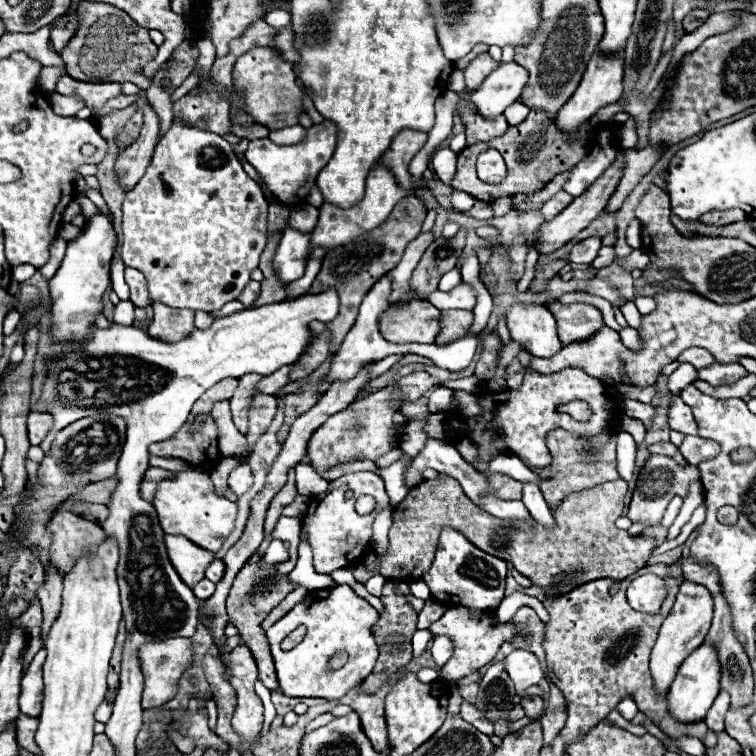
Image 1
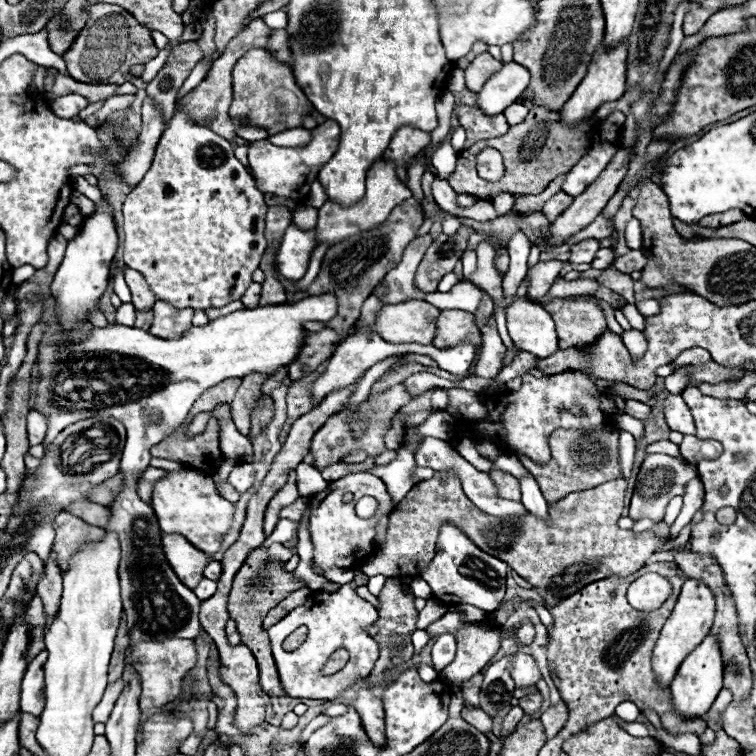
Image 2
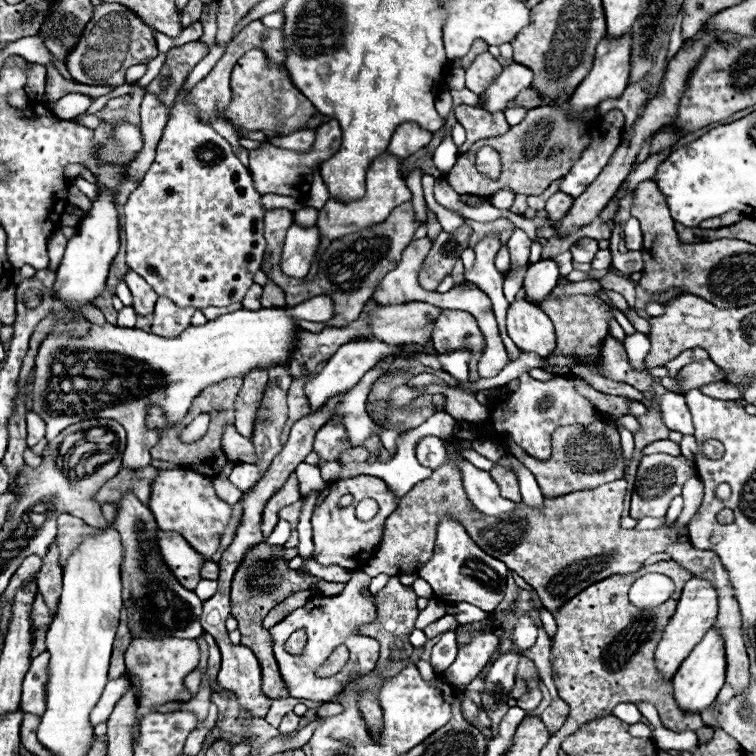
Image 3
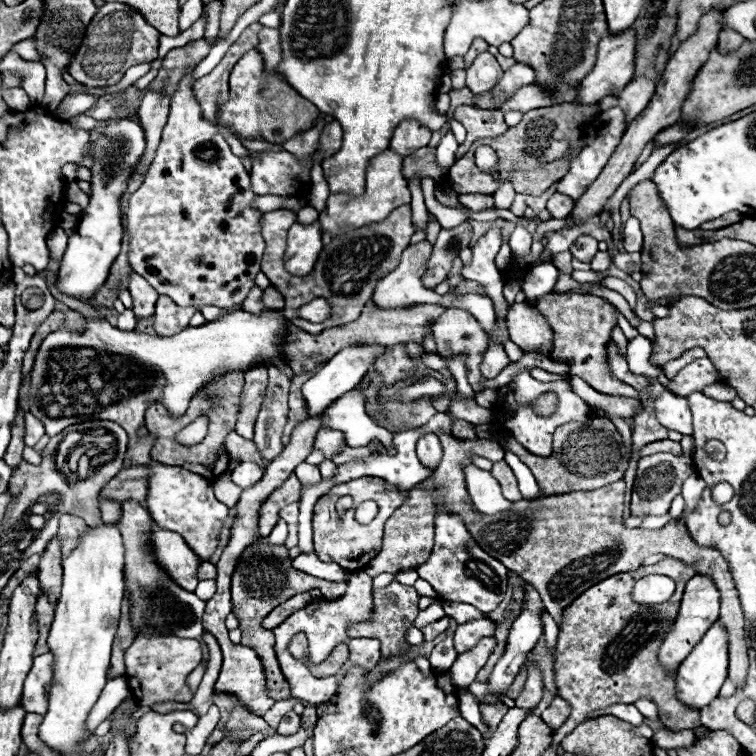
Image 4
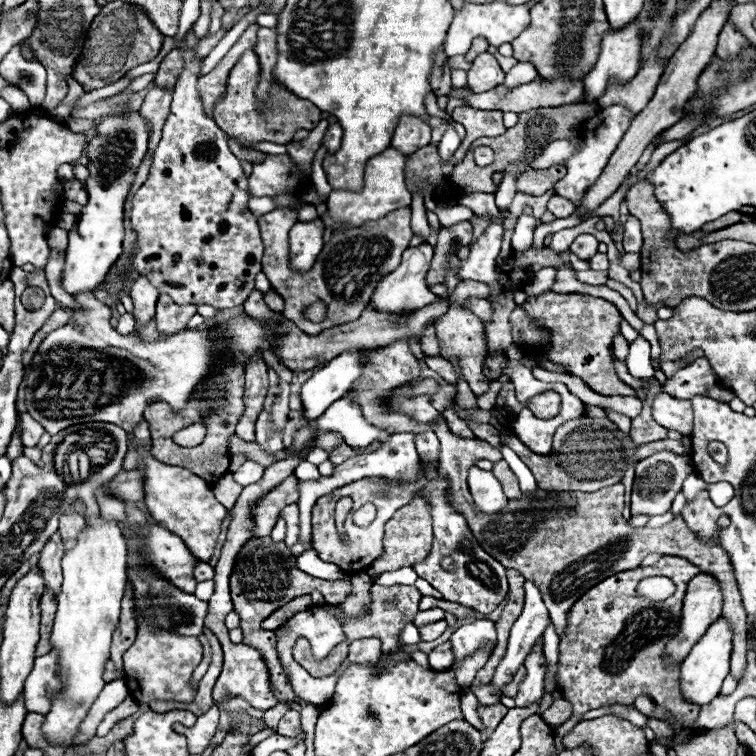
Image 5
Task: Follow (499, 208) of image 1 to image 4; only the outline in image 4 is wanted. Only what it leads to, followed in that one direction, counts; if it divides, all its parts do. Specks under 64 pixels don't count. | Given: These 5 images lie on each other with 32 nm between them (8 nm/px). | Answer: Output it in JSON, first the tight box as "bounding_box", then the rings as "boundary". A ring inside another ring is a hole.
{"bounding_box":[494,182,516,208],"boundary":[[[504,182],[498,190],[496,190],[496,194],[494,194],[494,204],[496,204],[496,208],[510,208],[510,204],[512,204],[512,200],[514,200],[514,194],[516,194],[516,190],[514,190],[514,186],[512,186],[512,182]]]}

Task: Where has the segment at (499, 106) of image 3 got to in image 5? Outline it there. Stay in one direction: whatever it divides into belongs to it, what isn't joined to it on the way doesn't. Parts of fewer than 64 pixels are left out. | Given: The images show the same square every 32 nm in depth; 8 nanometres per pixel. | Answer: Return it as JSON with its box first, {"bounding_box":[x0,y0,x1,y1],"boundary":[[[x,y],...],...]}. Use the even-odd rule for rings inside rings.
{"bounding_box":[504,62,538,88],"boundary":[[[518,62],[518,64],[506,74],[504,86],[506,86],[506,88],[516,88],[516,86],[522,86],[522,84],[532,82],[536,76],[538,76],[538,70],[536,70],[536,66],[534,66],[532,62]]]}

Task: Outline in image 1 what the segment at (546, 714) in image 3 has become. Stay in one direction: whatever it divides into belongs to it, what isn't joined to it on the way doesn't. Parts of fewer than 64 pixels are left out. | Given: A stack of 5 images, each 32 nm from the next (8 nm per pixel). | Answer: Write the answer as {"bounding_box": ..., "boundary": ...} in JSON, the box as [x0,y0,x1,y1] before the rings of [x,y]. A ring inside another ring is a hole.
{"bounding_box":[540,708,566,746],"boundary":[[[558,708],[558,710],[546,710],[540,718],[542,728],[544,728],[544,746],[548,746],[558,732],[562,730],[562,726],[566,724],[566,710]]]}

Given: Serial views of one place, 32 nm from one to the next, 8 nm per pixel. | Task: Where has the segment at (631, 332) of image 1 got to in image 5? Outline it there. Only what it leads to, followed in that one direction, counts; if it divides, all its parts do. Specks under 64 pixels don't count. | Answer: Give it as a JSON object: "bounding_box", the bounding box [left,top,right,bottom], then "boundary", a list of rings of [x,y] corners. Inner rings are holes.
{"bounding_box":[626,336,654,378],"boundary":[[[638,336],[630,344],[626,366],[634,378],[652,378],[654,376],[654,368],[650,366],[650,344],[648,344],[648,340]]]}

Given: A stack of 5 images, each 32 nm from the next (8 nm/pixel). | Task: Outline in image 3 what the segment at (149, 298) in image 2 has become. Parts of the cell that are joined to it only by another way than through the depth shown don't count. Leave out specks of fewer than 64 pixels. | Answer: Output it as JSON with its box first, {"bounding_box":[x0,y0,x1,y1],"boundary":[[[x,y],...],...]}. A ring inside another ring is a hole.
{"bounding_box":[126,270,158,316],"boundary":[[[132,270],[126,274],[126,284],[128,284],[128,288],[134,296],[132,308],[136,310],[136,314],[140,314],[140,316],[152,314],[154,304],[158,300],[158,294],[152,290],[152,286],[148,286],[146,282],[134,282],[134,272]]]}

